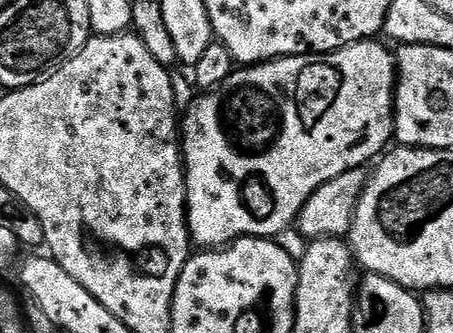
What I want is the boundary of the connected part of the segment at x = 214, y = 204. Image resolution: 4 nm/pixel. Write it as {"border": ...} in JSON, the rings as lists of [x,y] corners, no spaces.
{"border":[[[372,38],[338,48],[336,52],[281,56],[278,60],[266,60],[263,64],[243,66],[232,72],[229,78],[225,78],[225,82],[221,82],[219,88],[196,95],[194,102],[186,108],[181,120],[181,147],[183,167],[187,173],[187,230],[191,234],[192,241],[200,249],[218,250],[239,240],[242,236],[278,237],[278,232],[285,231],[290,224],[292,227],[298,221],[299,212],[305,206],[305,202],[317,189],[325,186],[325,182],[337,178],[337,174],[345,174],[345,170],[370,165],[388,147],[386,144],[392,143],[395,134],[397,73],[392,49],[386,43],[383,45],[378,44],[379,42],[378,39]]]}

